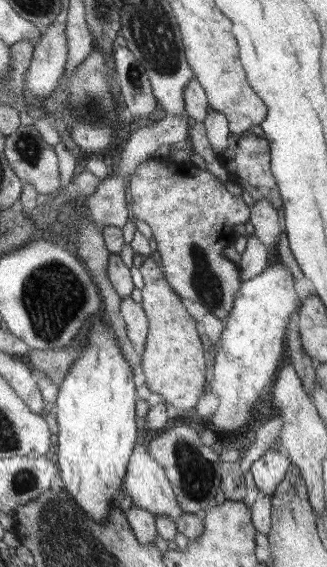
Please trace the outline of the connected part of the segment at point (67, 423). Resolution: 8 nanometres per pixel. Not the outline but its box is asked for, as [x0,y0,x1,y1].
[55,322,139,523]

